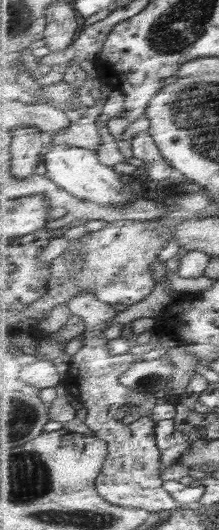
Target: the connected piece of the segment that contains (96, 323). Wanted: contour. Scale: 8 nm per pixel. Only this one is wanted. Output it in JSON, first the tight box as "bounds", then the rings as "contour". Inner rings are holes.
{"bounds":[63,290,182,514],"contour":[[[87,290],[70,300],[68,306],[74,315],[84,320],[85,338],[83,347],[66,363],[63,384],[67,392],[75,396],[76,402],[87,409],[84,422],[96,436],[108,443],[109,448],[107,462],[96,481],[97,491],[112,504],[146,509],[150,514],[169,513],[182,508],[182,502],[178,502],[162,488],[164,480],[160,476],[161,450],[155,433],[157,421],[152,420],[152,410],[159,394],[137,392],[120,384],[120,378],[137,357],[131,353],[112,354],[108,350],[110,340],[104,338],[104,332],[106,328],[110,328],[110,320],[115,319],[118,310]],[[124,404],[138,406],[142,416],[139,419],[118,420],[116,414]]]}

